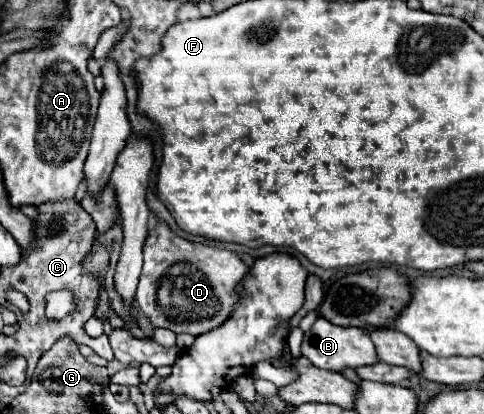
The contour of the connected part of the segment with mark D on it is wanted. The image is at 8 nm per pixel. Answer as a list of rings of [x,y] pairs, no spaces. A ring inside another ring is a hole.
[[[163,222],[149,232],[145,240],[145,262],[139,276],[139,306],[155,328],[167,328],[175,334],[201,336],[219,328],[241,302],[237,286],[249,274],[247,264],[229,250],[205,244],[193,244],[175,236]]]

